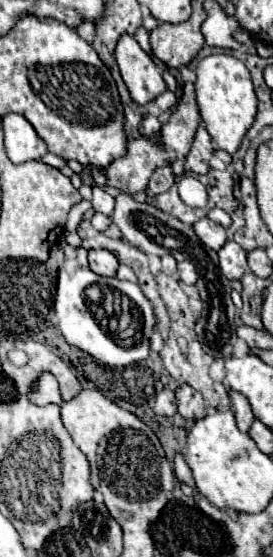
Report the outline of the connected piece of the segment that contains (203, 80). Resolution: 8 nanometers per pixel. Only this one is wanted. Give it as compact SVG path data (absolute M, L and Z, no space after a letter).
M217 53L201 59L195 67L195 73L195 95L201 121L205 123L205 129L209 131L217 149L235 153L257 115L257 97L253 93L251 75L239 59L227 53Z

